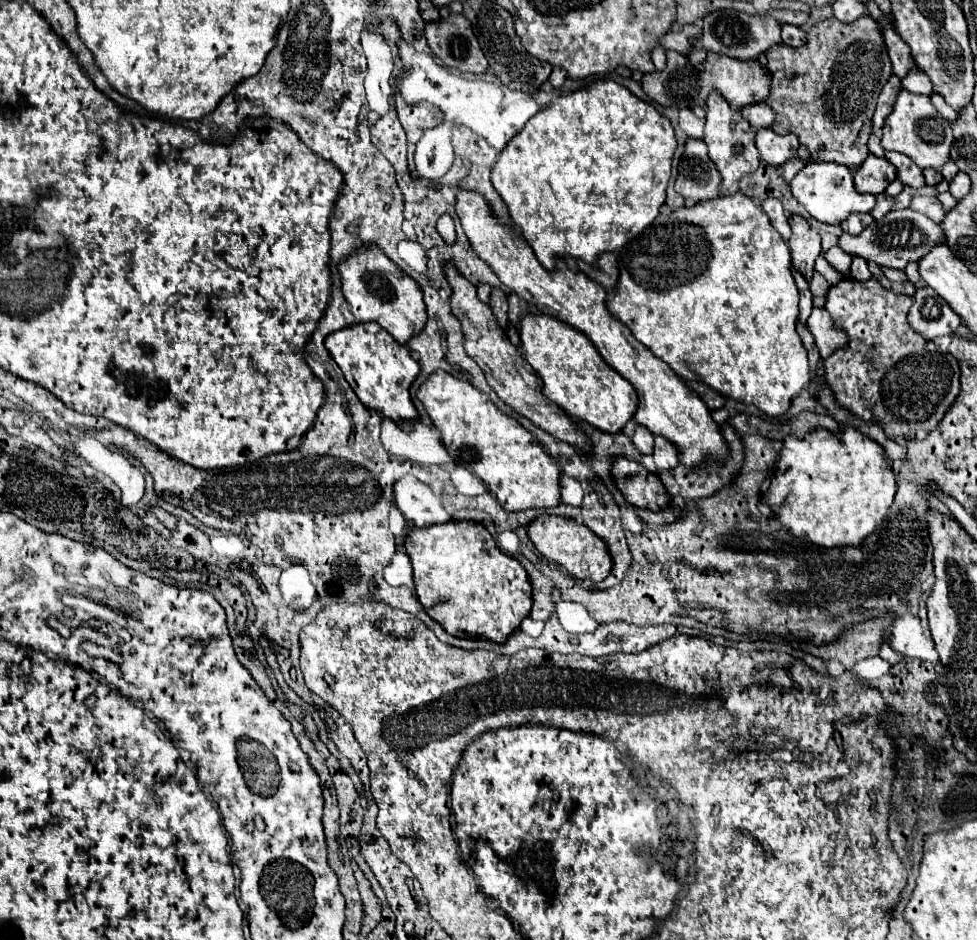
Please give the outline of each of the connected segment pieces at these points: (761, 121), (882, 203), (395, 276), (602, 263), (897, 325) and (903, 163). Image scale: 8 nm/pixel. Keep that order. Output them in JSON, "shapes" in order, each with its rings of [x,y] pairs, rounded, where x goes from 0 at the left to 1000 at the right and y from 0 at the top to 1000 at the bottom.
{"shapes":[[[[782,109],[762,113],[762,115],[757,117],[757,121],[759,121],[759,126],[764,126],[772,136],[784,136],[784,134],[790,134],[790,132],[792,132],[792,117],[788,117],[788,113],[782,111]]],[[[903,204],[903,206],[897,209],[897,219],[895,219],[895,223],[893,223],[890,228],[893,228],[895,232],[903,232],[909,223],[913,223],[913,217],[915,217],[915,211],[909,209],[907,204]]],[[[385,262],[366,266],[346,287],[350,294],[350,311],[364,343],[387,343],[409,366],[418,366],[420,360],[434,351],[438,334],[428,302],[414,287],[407,287],[391,266],[385,266]]],[[[620,268],[616,272],[612,272],[612,279],[608,283],[592,277],[592,285],[606,296],[608,300],[612,300],[614,304],[618,304],[622,311],[628,309],[631,298],[633,298],[633,285],[631,285],[631,270],[628,268]]],[[[862,296],[850,306],[845,319],[843,328],[870,357],[868,370],[860,370],[843,383],[845,404],[858,430],[882,447],[899,449],[909,464],[919,464],[909,451],[913,447],[931,449],[931,457],[942,453],[954,457],[983,417],[983,391],[976,379],[962,374],[958,366],[931,351],[927,336],[933,317],[907,309],[895,296],[886,300]]],[[[907,162],[907,168],[917,177],[919,191],[923,191],[923,196],[933,198],[933,200],[944,200],[946,198],[944,181],[929,166],[925,166],[921,162]]]]}

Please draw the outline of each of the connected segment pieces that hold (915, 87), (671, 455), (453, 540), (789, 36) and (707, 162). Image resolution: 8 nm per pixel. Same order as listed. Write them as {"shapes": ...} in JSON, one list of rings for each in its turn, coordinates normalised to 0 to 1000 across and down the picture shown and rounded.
{"shapes":[[[[933,72],[929,77],[929,81],[923,85],[923,91],[929,98],[942,98],[942,100],[954,100],[954,87],[952,83],[948,83],[948,79],[944,79],[940,72]]],[[[671,464],[671,472],[669,472],[669,483],[667,485],[669,485],[669,491],[671,491],[673,500],[690,500],[696,494],[692,474],[688,474],[678,464]]],[[[475,553],[422,564],[416,587],[424,604],[424,626],[436,653],[459,674],[518,683],[545,647],[545,623],[526,591],[516,589],[495,557]]],[[[802,26],[800,28],[800,45],[807,47],[807,49],[821,49],[823,47],[823,32],[817,30],[817,28],[811,28],[811,26]]],[[[704,147],[700,166],[694,177],[694,191],[690,198],[692,204],[700,211],[716,215],[725,211],[735,211],[737,196],[739,187],[735,185],[731,172],[723,162],[721,149]]]]}

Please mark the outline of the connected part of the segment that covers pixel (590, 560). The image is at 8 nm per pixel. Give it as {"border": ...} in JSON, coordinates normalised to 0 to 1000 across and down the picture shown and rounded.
{"border":[[[553,547],[540,557],[540,570],[557,594],[575,602],[583,613],[592,617],[602,615],[608,621],[612,621],[626,606],[626,594],[624,594],[620,577],[616,577],[616,572],[610,572],[610,568],[592,553],[567,549],[567,547]]]}

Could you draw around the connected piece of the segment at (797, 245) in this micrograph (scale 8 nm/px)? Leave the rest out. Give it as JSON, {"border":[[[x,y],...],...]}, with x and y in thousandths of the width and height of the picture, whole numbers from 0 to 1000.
{"border":[[[809,230],[809,240],[811,251],[807,262],[811,266],[811,281],[825,298],[829,298],[833,289],[833,277],[839,270],[839,251],[821,230]]]}

